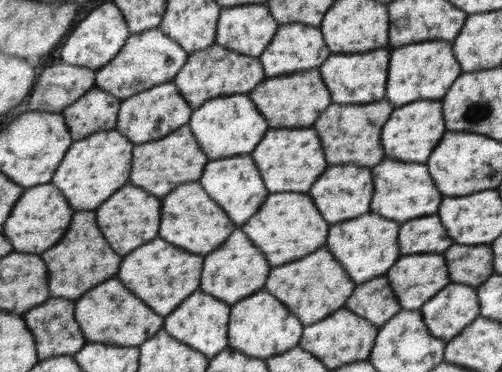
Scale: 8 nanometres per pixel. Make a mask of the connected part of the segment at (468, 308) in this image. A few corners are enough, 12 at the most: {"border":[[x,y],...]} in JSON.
{"border":[[445,286],[420,310],[447,344],[481,317],[477,290]]}

